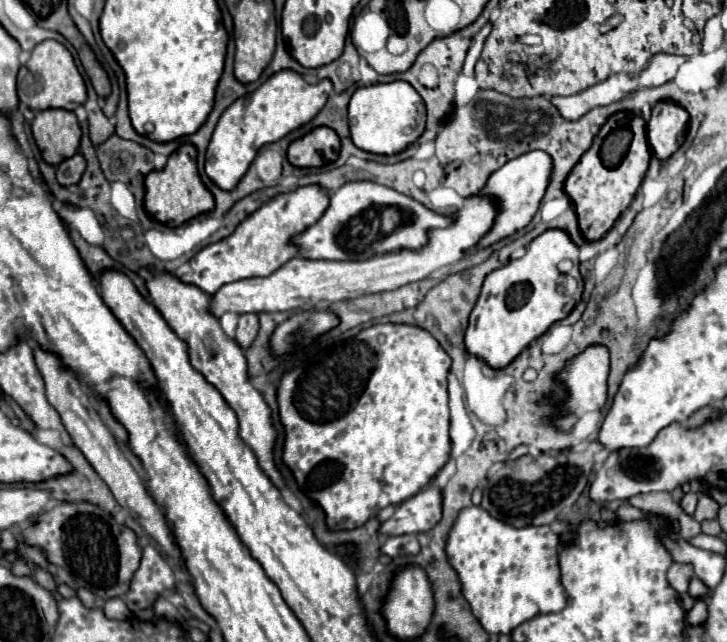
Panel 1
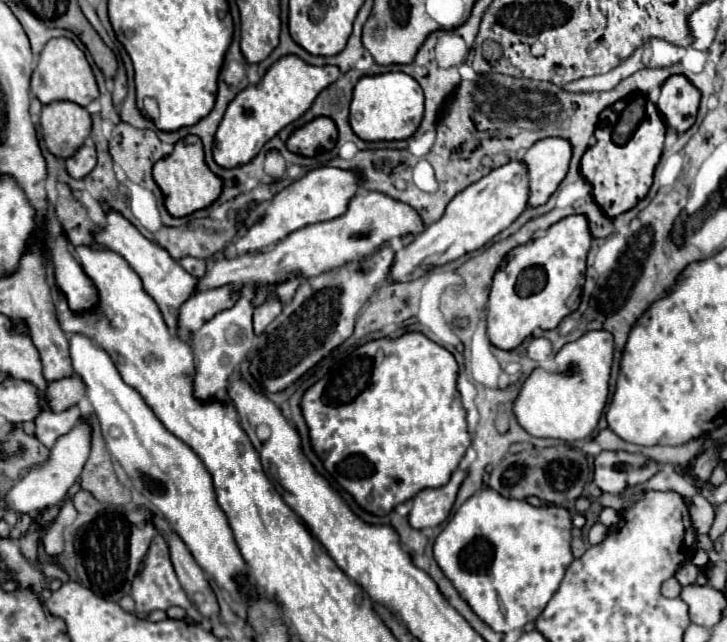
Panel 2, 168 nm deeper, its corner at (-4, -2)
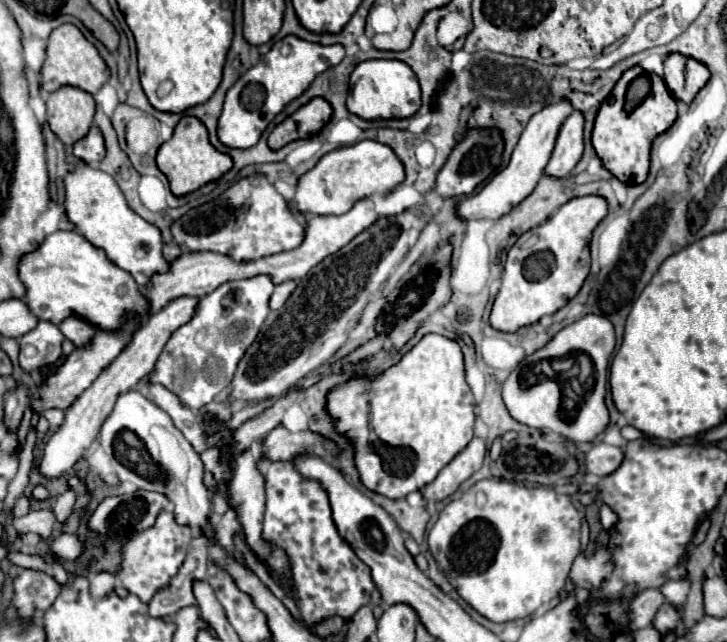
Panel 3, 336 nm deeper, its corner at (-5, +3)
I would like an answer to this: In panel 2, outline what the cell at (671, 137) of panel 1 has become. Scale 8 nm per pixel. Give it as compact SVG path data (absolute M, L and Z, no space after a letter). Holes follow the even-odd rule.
M671 76L661 86L661 98L657 102L667 128L677 134L687 132L695 124L699 98L699 90L685 76Z

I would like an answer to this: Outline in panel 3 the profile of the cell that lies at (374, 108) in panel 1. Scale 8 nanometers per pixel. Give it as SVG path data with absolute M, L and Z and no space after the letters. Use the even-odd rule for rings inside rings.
M370 59L356 65L350 75L348 109L362 119L404 119L420 109L420 85L414 71L396 59Z

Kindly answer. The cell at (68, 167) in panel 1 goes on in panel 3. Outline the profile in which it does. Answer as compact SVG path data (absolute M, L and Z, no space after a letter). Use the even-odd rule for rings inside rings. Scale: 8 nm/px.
M92 125L90 131L80 141L74 143L72 153L76 153L76 157L80 157L82 161L88 161L90 165L96 165L106 155L106 149L104 149L102 141L104 141L104 137L102 137L100 129L96 125Z

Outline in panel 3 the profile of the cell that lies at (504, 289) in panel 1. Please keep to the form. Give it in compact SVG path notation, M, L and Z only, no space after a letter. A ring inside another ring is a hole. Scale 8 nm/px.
M586 195L586 197L576 197L564 203L546 223L530 229L524 233L510 249L508 261L504 267L502 275L502 285L500 291L494 299L494 307L490 313L490 323L498 331L514 333L524 325L532 325L540 321L544 315L556 313L560 307L564 307L569 300L574 298L580 291L585 279L590 271L590 237L594 227L608 215L608 203L600 195Z

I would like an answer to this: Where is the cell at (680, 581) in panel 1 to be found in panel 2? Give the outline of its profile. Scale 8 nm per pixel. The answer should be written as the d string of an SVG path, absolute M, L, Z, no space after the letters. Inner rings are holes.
M675 576L663 582L663 586L661 586L661 594L667 596L667 598L677 598L677 596L681 594L681 584L677 582Z

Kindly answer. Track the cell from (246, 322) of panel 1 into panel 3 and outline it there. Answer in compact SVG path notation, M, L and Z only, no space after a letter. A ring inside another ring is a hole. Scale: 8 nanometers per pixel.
M284 281L284 283L280 283L280 285L276 285L276 289L274 289L274 293L272 293L272 301L270 301L270 309L280 309L286 301L288 301L288 297L292 295L292 291L296 289L296 281Z

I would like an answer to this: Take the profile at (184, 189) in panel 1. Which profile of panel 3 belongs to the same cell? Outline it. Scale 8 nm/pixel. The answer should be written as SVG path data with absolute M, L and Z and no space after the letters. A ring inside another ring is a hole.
M184 115L178 121L174 135L158 149L156 161L158 161L158 169L168 177L172 193L178 197L202 187L204 183L218 179L226 171L230 171L230 167L232 167L232 157L226 153L220 153L208 141L208 129L204 127L204 123L196 117L190 117L190 115Z

